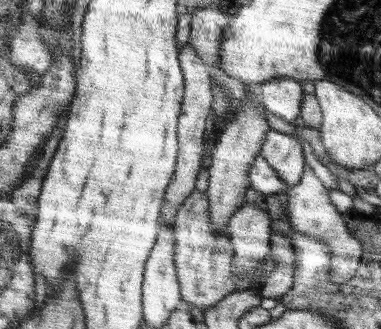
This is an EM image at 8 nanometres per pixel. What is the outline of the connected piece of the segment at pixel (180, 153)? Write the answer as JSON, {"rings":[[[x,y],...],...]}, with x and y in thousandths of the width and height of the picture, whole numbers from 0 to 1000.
{"rings":[[[488,131],[470,152],[470,191],[486,243],[486,271],[465,383],[465,492],[420,638],[420,690],[441,690],[444,696],[451,696],[462,650],[467,650],[472,626],[483,620],[483,608],[512,581],[509,562],[530,517],[528,480],[535,471],[533,435],[541,404],[541,365],[546,365],[559,322],[559,261],[554,234],[541,213],[546,201],[530,188],[504,137]]]}

